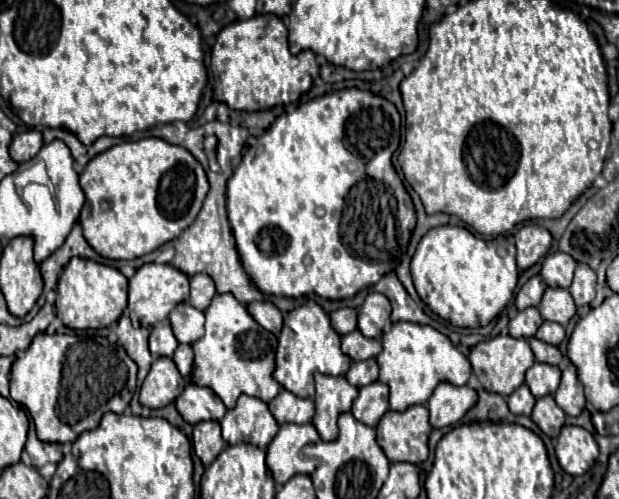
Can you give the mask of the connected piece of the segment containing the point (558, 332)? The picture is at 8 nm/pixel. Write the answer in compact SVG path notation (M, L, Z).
M545 321L545 323L537 329L535 337L539 337L541 341L547 341L549 345L559 345L559 343L565 339L565 329L563 329L559 323L549 323L549 321Z

